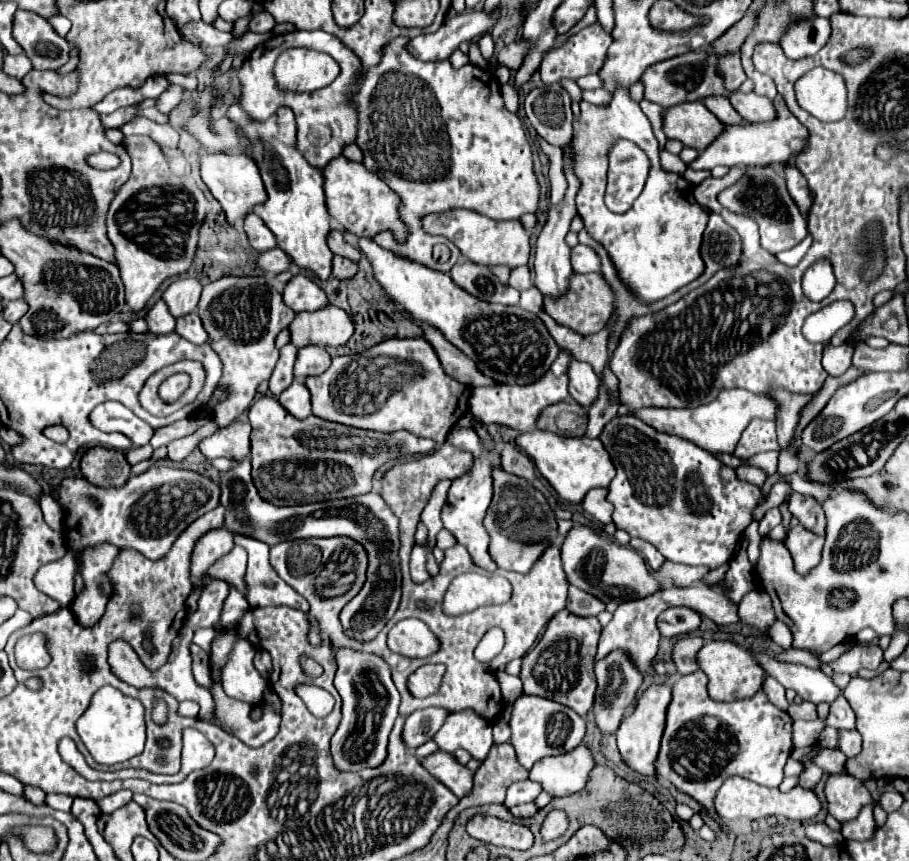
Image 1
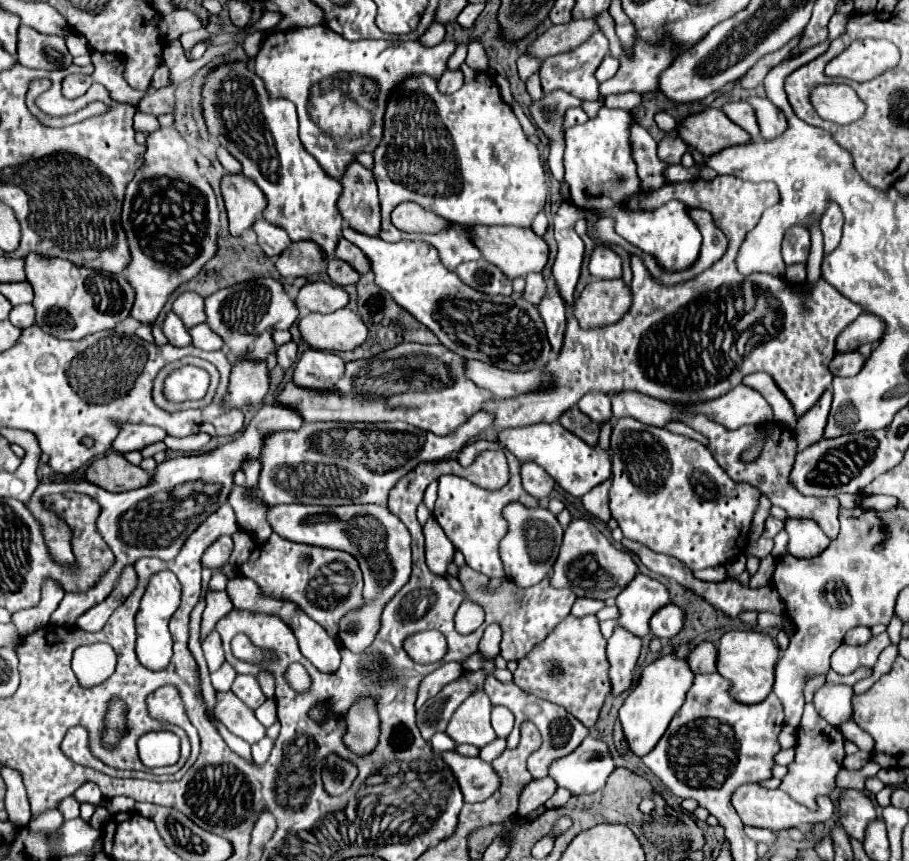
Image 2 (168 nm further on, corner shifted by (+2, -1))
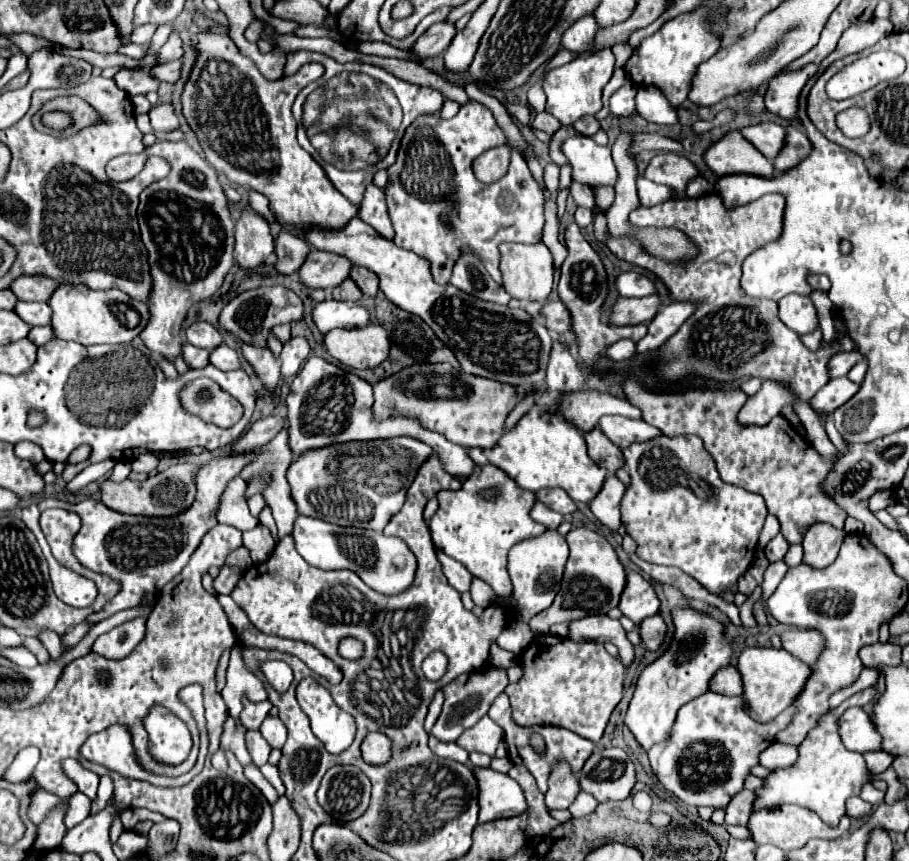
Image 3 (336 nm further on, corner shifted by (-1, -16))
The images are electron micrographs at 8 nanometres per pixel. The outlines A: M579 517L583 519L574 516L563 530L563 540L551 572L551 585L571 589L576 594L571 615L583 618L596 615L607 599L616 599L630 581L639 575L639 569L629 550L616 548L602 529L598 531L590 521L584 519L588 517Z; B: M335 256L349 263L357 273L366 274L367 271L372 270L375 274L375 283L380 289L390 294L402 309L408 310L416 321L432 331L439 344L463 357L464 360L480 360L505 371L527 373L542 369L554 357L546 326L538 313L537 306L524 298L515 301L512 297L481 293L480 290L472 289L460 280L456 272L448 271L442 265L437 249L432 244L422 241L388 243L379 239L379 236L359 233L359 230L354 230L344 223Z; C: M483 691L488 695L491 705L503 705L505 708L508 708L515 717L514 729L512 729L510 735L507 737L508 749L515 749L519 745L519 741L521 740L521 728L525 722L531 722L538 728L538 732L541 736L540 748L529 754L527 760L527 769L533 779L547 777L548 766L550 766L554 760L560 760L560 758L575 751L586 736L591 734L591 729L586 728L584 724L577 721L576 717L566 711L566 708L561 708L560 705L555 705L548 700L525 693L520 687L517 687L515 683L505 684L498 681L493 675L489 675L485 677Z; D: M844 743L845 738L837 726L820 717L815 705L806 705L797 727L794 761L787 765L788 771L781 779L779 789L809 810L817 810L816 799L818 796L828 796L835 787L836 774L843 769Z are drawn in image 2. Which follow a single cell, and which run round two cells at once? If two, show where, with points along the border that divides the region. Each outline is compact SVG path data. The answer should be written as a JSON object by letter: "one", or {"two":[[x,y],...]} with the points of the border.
{"A":{"two":[[577,598],[590,597],[604,601]]},"B":{"two":[[341,236],[351,242],[368,259],[371,269]]},"C":"one","D":"one"}

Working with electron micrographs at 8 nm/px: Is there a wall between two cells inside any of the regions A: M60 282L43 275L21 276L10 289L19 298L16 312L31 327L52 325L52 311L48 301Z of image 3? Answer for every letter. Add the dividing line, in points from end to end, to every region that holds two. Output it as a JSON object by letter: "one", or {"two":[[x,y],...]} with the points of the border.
{"A":{"two":[[19,301],[39,300],[47,302]]}}

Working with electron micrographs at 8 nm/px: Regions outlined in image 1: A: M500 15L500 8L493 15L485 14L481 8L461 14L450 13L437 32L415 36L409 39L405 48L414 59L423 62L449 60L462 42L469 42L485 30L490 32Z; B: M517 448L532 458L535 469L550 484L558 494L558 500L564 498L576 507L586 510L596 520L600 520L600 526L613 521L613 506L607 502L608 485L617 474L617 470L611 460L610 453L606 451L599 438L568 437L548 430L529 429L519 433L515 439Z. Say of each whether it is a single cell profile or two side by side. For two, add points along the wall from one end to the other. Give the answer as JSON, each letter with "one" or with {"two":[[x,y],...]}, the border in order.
{"A":"one","B":{"two":[[606,489],[604,487],[593,487],[583,496],[579,506]]}}

